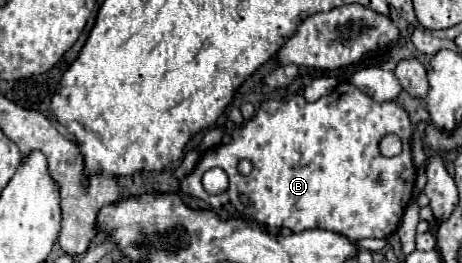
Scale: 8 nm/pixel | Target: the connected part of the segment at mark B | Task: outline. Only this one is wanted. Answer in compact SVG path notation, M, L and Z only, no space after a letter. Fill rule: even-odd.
M351 82L339 84L331 94L319 98L317 102L307 102L303 96L293 96L289 100L265 100L251 120L235 128L229 144L213 146L201 156L195 170L181 180L181 192L185 196L193 196L207 202L215 212L219 212L227 202L231 202L231 206L247 220L253 220L267 228L277 226L289 228L291 232L323 228L345 234L353 240L387 238L399 228L403 212L413 198L417 170L411 162L411 134L413 124L407 112L397 102L375 102L359 88L355 88ZM385 134L401 136L403 152L399 156L381 156L379 140ZM241 160L251 162L253 170L249 176L239 176L237 164ZM211 168L223 168L229 176L229 188L219 196L207 194L201 184L201 176ZM241 192L251 198L251 208L239 202Z

